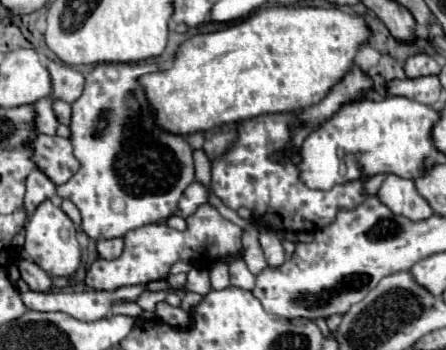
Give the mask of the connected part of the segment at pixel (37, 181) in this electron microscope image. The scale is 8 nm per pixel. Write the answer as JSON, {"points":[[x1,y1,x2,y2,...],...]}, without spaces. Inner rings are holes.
{"points":[[33,169,27,177,27,193,25,193,25,209,27,215,31,215,37,205,51,199,55,195,55,185,49,181,47,175,43,175,39,169]]}

